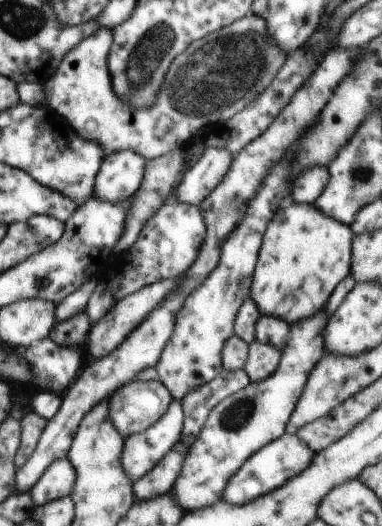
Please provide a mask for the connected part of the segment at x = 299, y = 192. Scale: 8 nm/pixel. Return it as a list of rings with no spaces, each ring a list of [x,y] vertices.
[[[312,167],[306,169],[302,175],[299,175],[292,182],[292,192],[289,200],[310,205],[322,194],[328,181],[328,168]]]

